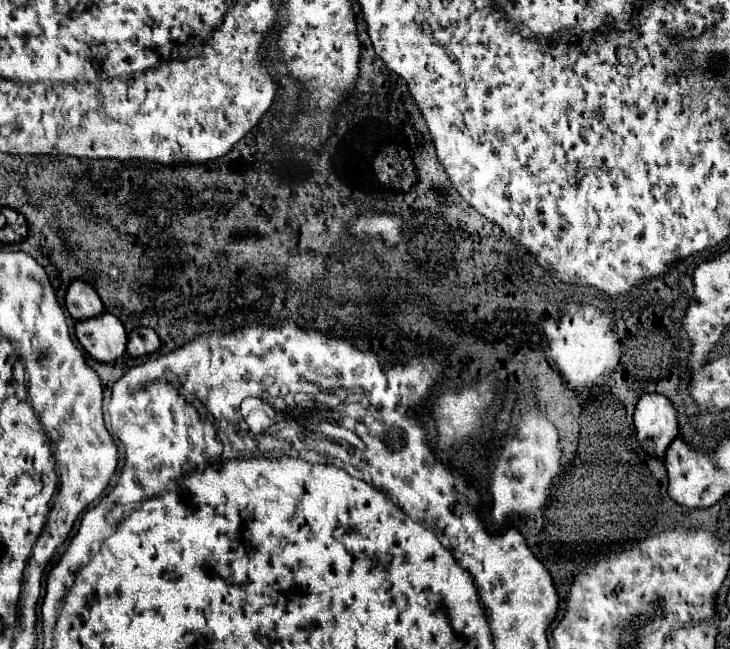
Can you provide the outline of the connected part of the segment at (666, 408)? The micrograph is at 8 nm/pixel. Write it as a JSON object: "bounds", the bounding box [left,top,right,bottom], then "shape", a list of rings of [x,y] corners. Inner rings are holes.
{"bounds":[634,393,678,457],"shape":[[[646,393],[640,397],[638,405],[636,405],[636,413],[634,413],[634,427],[636,427],[636,437],[640,441],[640,445],[654,457],[664,457],[668,445],[674,441],[674,437],[678,435],[678,413],[676,407],[672,405],[672,401],[666,395],[660,393]]]}

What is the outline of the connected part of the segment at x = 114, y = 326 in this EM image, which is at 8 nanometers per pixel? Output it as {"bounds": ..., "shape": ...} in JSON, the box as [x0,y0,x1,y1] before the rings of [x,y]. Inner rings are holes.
{"bounds":[76,313,126,363],"shape":[[[104,313],[100,317],[78,321],[76,323],[76,337],[82,343],[82,347],[102,363],[112,363],[120,359],[126,353],[126,329],[116,317],[110,313]]]}

